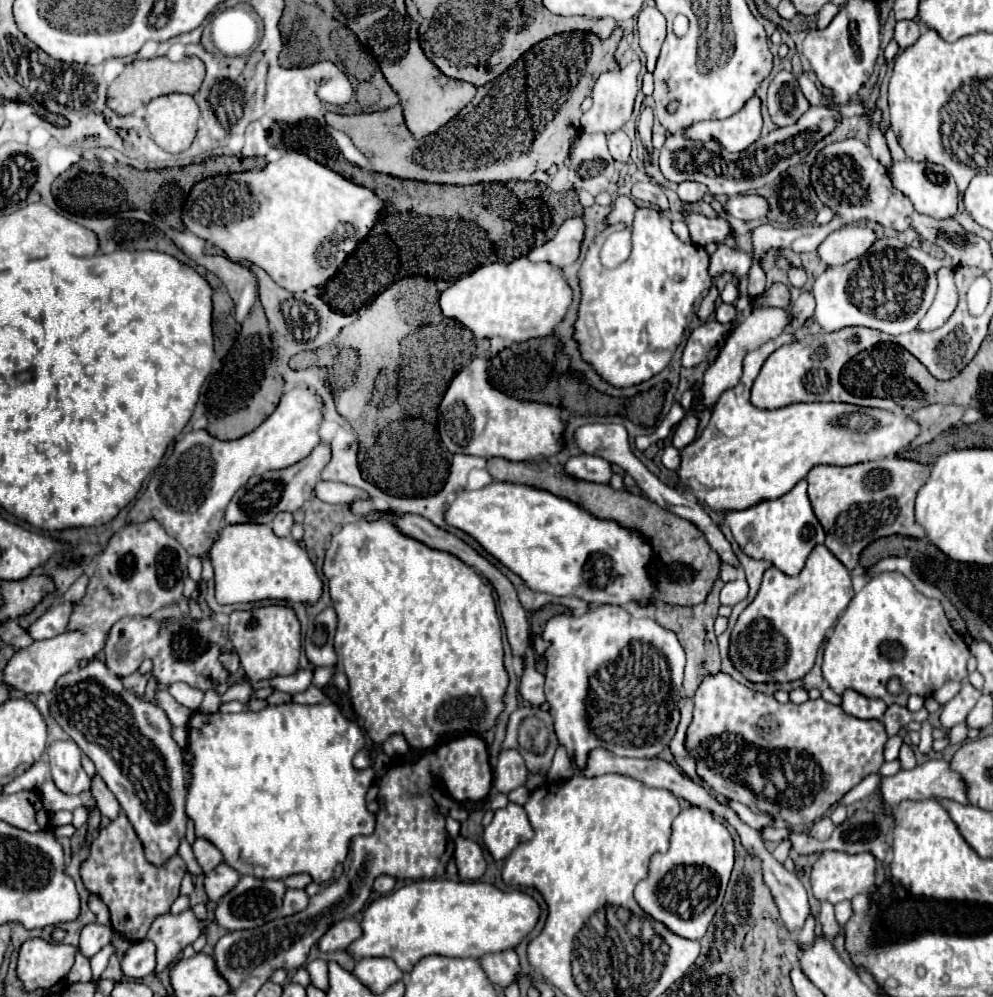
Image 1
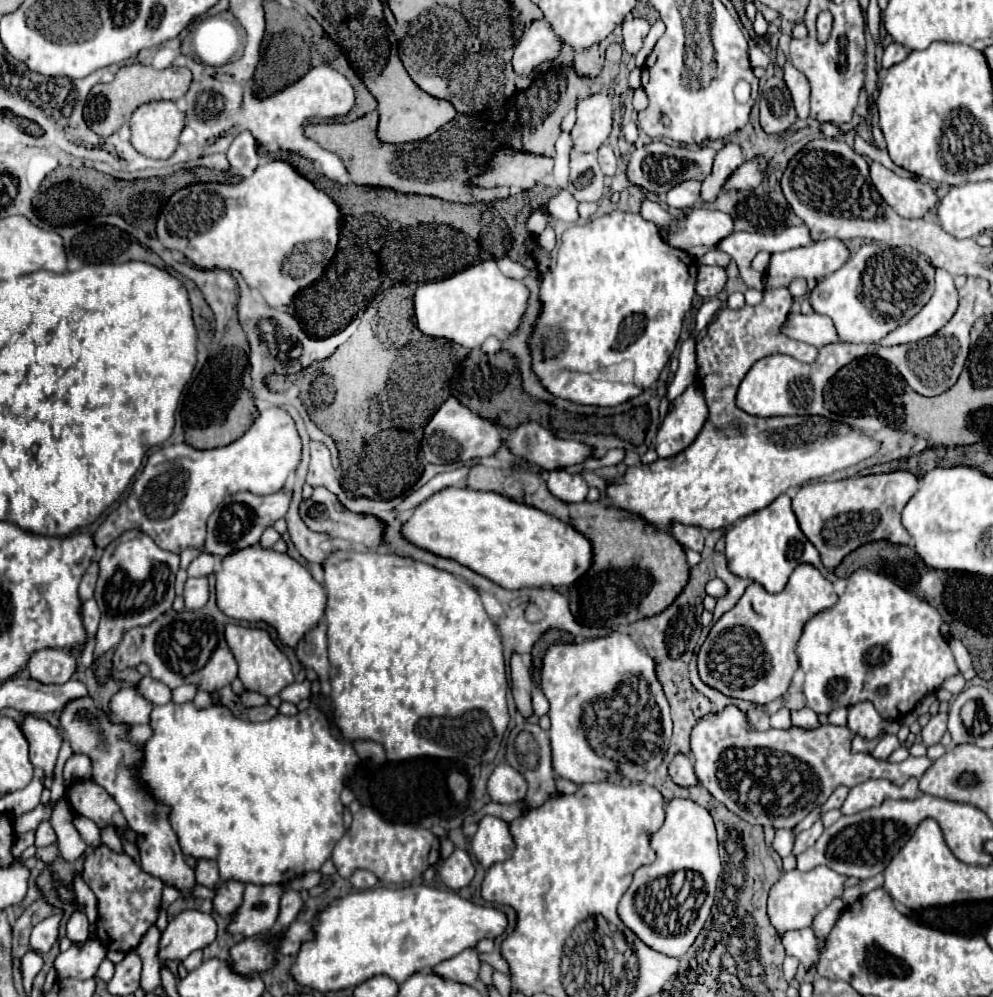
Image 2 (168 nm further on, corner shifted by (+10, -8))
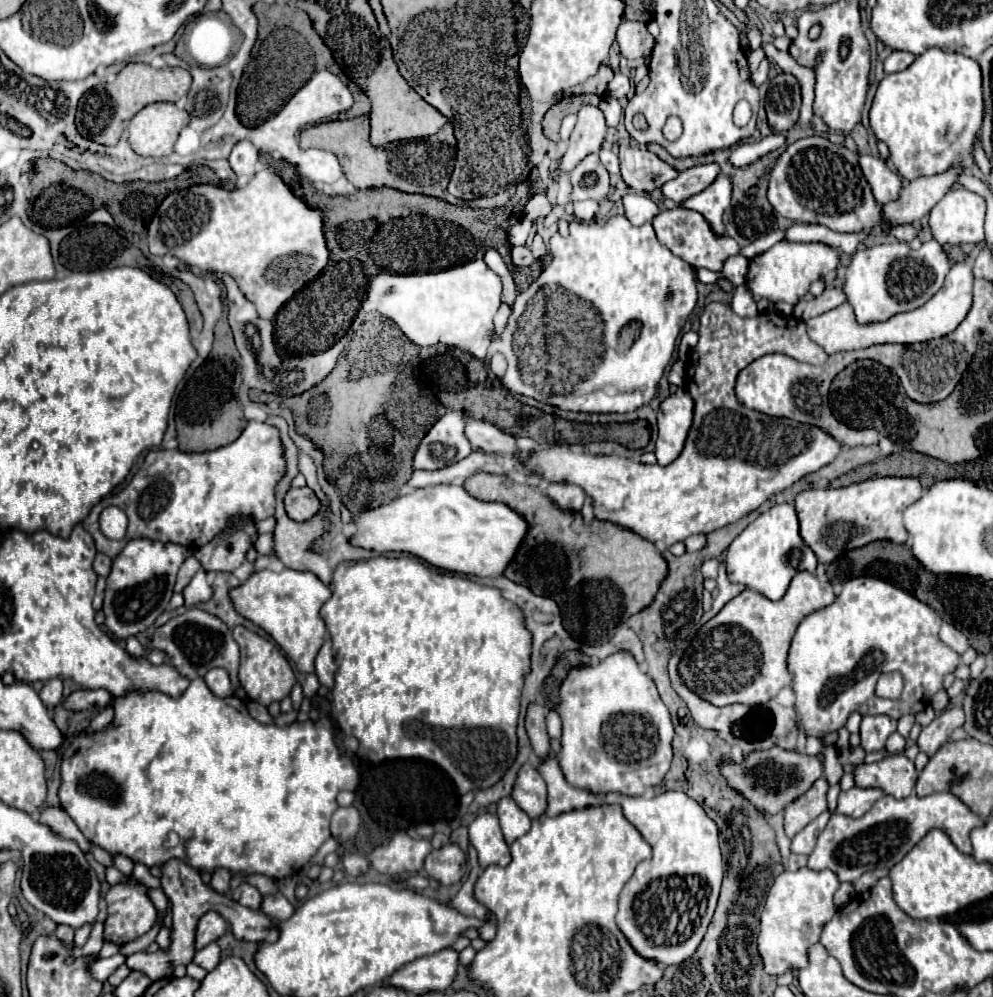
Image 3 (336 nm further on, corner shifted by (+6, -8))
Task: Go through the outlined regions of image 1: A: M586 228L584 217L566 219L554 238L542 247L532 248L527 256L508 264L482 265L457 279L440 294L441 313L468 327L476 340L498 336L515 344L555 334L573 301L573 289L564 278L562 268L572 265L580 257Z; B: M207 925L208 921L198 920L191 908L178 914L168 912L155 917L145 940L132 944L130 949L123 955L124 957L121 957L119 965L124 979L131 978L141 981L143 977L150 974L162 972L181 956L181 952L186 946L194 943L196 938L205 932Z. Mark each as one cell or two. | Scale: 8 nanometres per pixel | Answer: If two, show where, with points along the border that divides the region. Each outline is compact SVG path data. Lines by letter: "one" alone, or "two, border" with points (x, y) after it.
A: two, border (527, 256), (529, 260), (533, 261), (548, 260), (561, 268)
B: two, border (145, 940), (149, 940), (155, 947), (156, 963), (154, 969), (156, 971)

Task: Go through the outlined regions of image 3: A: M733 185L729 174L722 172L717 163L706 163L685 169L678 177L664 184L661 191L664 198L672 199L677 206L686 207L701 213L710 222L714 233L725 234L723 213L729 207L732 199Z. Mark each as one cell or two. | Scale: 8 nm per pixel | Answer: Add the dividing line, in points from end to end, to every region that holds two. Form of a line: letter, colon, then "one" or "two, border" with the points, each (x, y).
A: two, border (721, 170), (709, 184), (687, 198), (681, 205)

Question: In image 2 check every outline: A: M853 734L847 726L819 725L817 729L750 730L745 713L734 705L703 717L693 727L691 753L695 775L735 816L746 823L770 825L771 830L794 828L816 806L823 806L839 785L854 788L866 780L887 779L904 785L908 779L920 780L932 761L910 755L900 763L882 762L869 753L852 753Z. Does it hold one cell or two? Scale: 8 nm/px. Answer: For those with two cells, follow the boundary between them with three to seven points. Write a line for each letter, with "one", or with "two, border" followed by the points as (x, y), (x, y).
A: one

